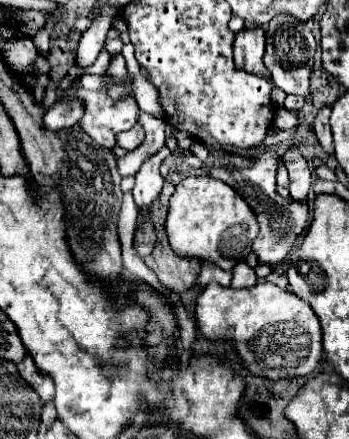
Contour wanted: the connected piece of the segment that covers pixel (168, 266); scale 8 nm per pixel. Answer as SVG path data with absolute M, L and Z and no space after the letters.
M158 201L152 205L150 211L152 211L152 221L154 221L154 227L156 227L156 233L158 233L158 243L154 247L154 253L150 257L146 257L146 265L156 273L158 281L166 289L170 289L174 293L182 293L182 291L190 289L196 283L196 275L200 271L200 263L198 261L190 261L186 265L176 263L176 259L182 259L182 257L176 255L170 249L168 239L164 235L166 211L160 207Z

